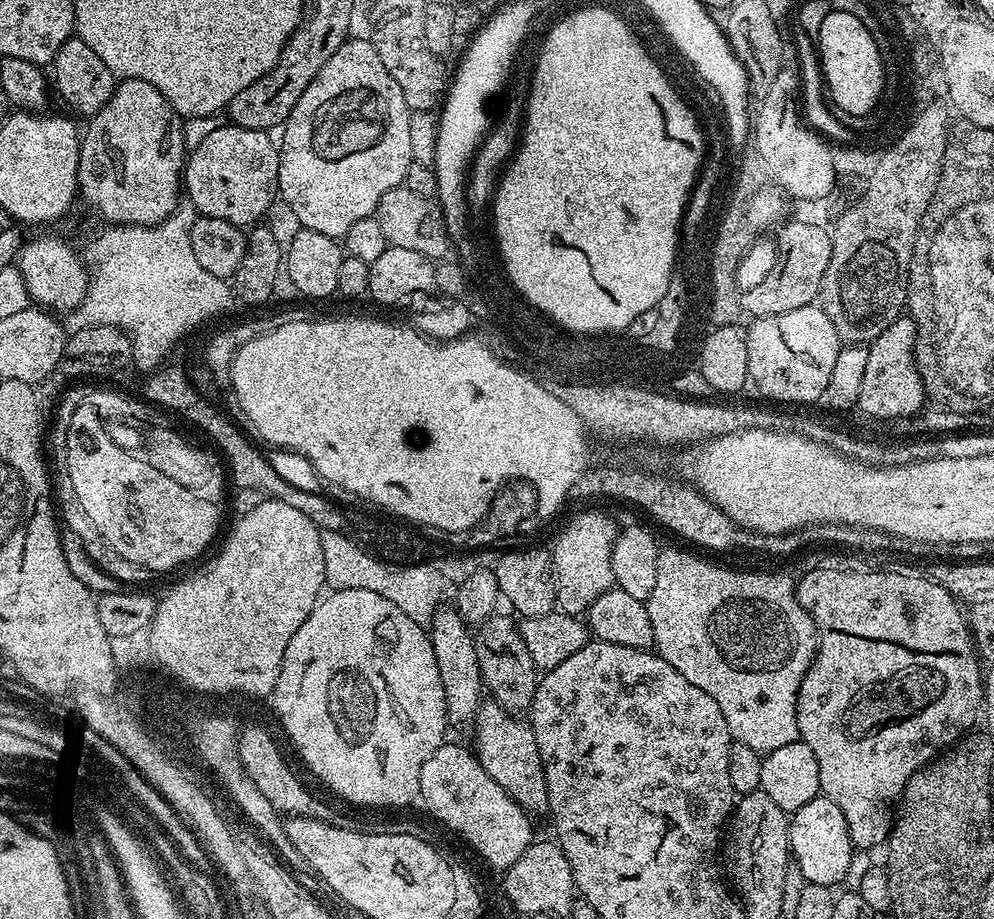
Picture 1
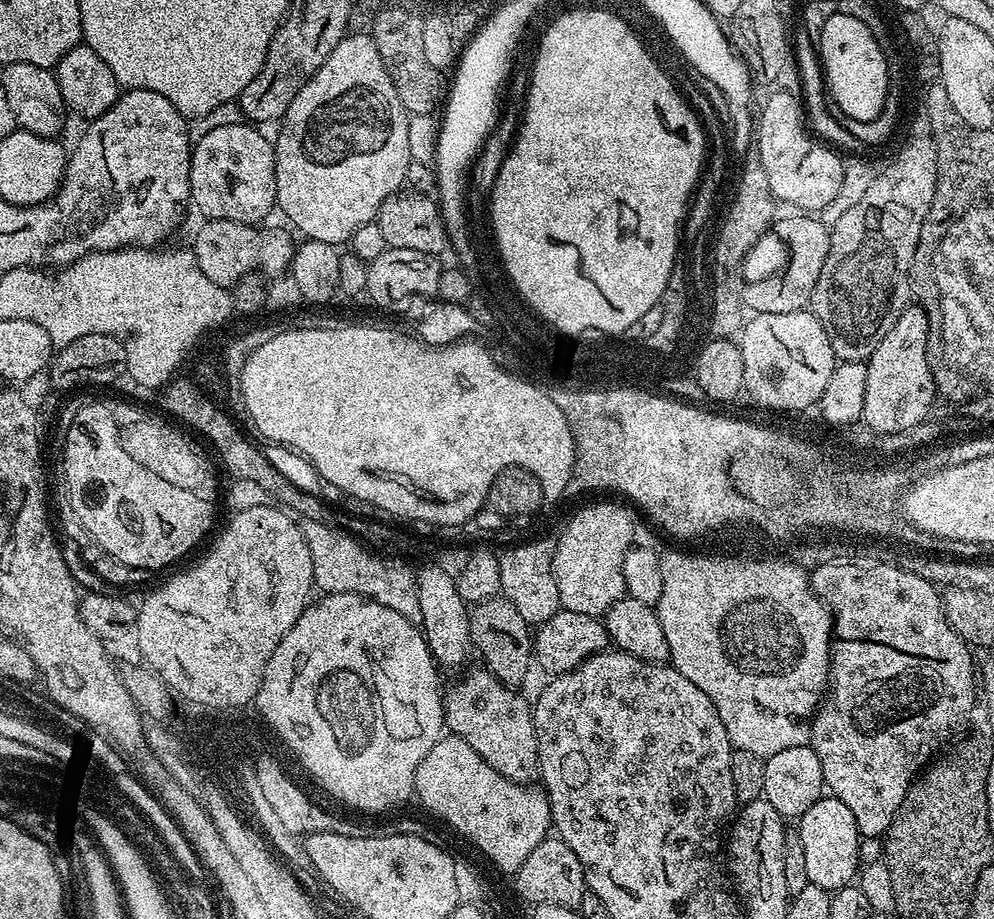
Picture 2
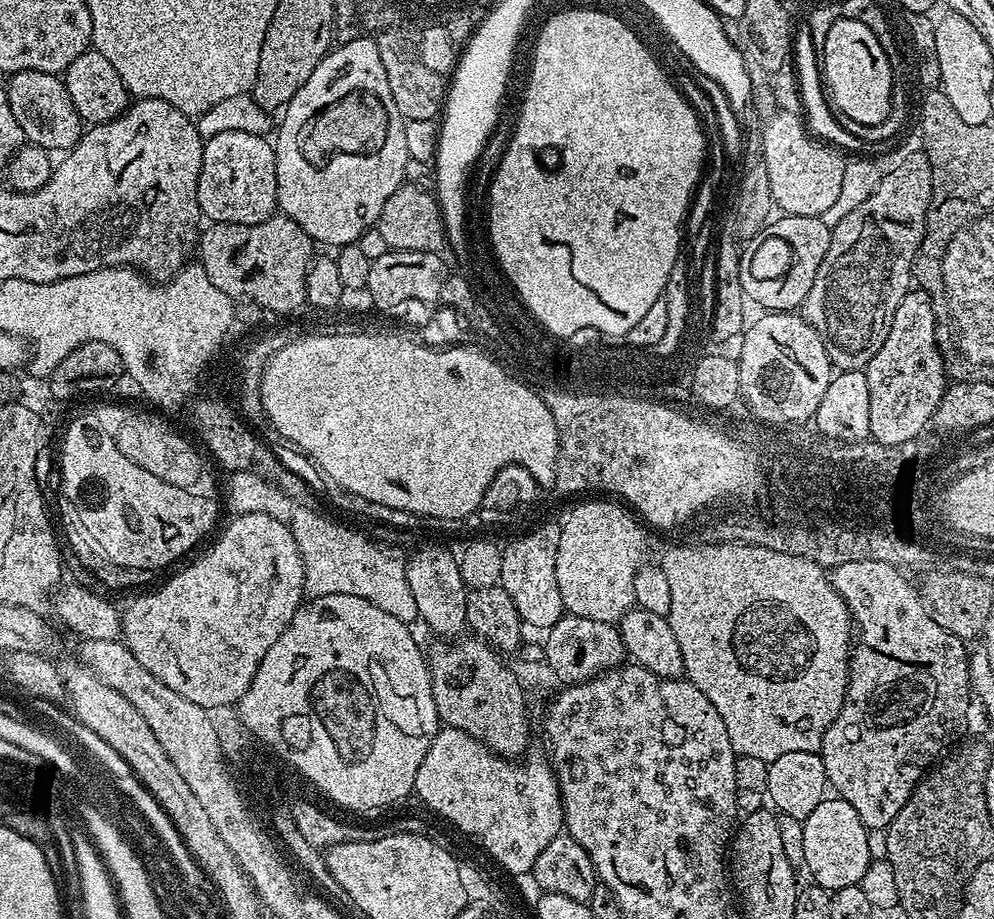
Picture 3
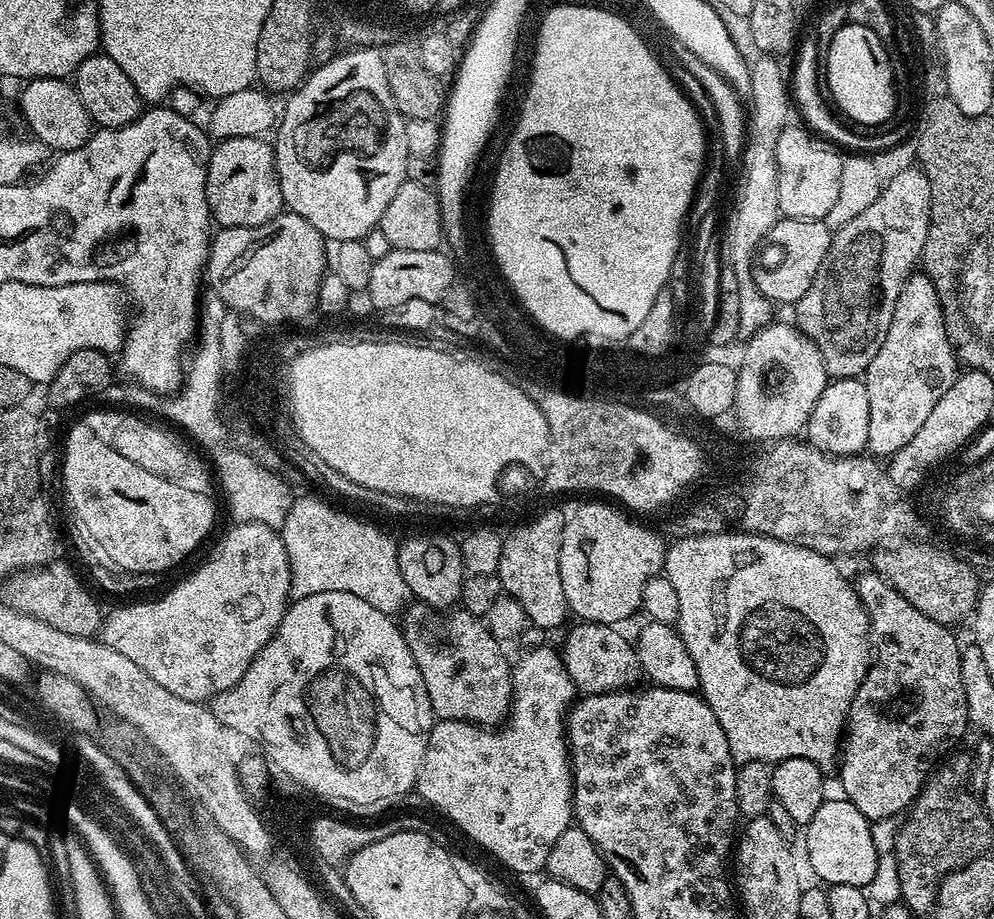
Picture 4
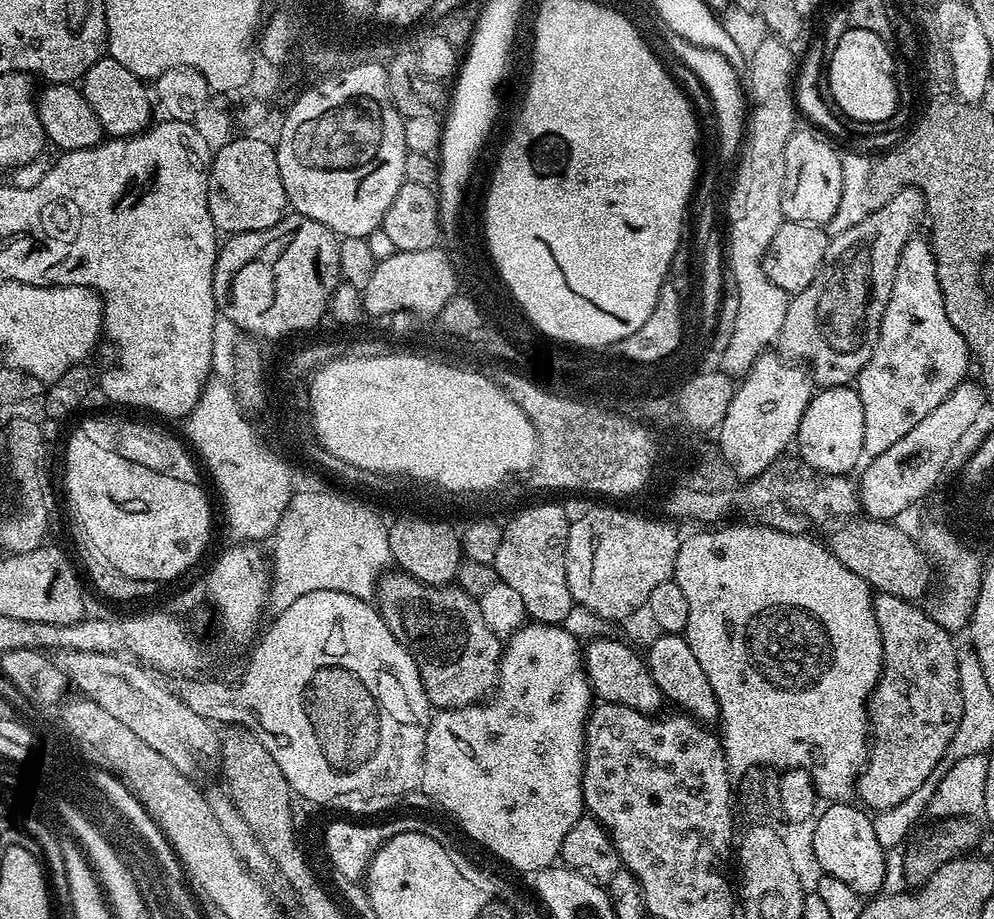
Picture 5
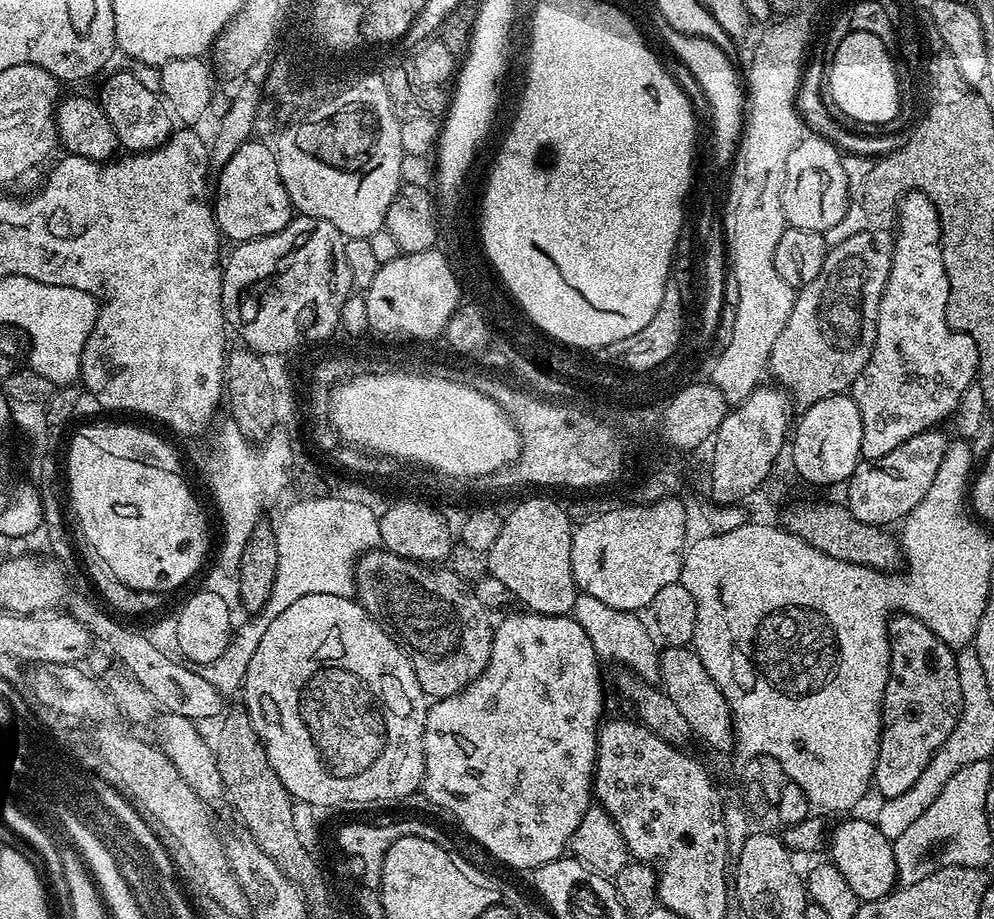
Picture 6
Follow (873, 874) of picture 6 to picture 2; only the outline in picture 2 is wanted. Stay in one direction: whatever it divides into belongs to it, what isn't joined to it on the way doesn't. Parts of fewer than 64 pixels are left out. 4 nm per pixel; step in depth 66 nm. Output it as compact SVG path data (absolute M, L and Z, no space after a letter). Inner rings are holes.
M825 794L820 797L806 814L799 817L798 831L802 842L802 854L806 854L806 874L809 884L822 886L828 892L838 888L849 887L857 879L859 846L862 839L858 826L854 822L854 814L850 814L846 802L837 796Z

